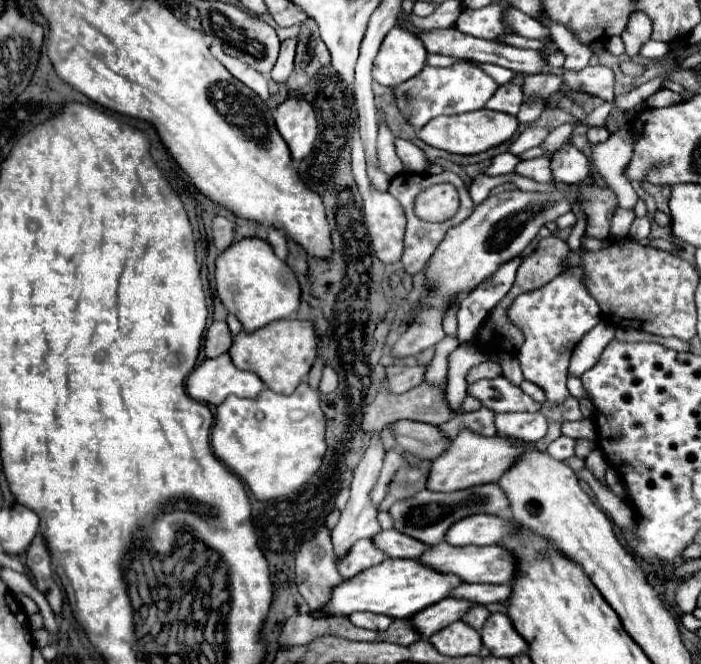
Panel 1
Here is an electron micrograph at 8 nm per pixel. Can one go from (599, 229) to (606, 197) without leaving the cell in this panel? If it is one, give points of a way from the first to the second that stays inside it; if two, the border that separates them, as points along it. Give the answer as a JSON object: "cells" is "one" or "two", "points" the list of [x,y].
{"cells":"one","points":[[601,218],[608,206]]}

